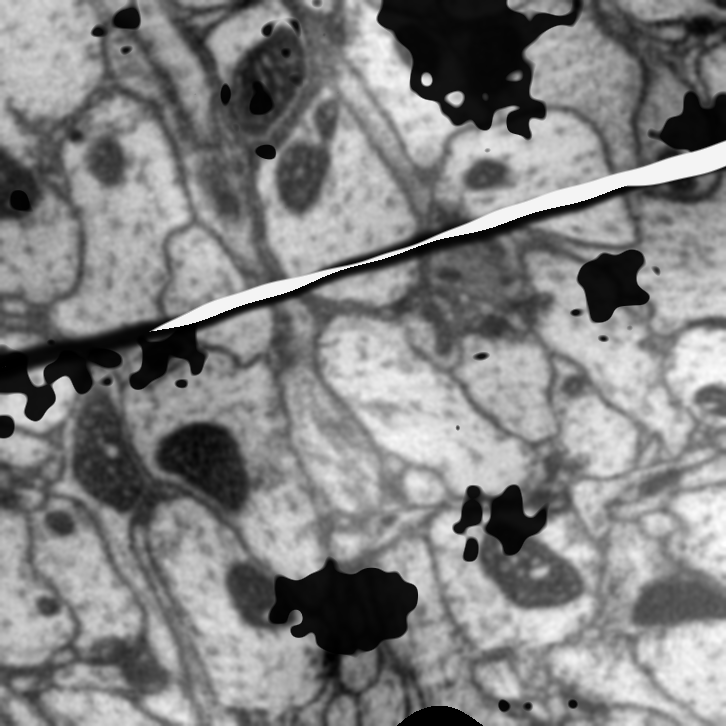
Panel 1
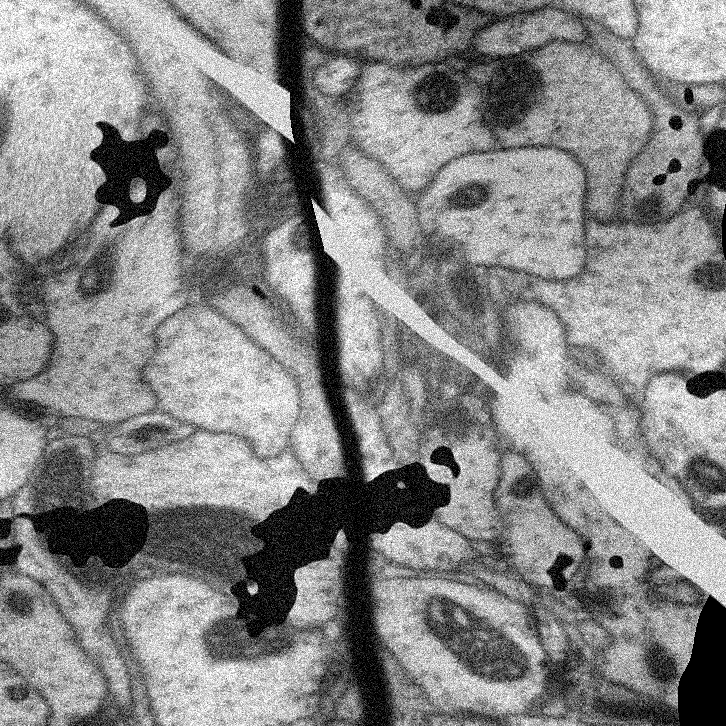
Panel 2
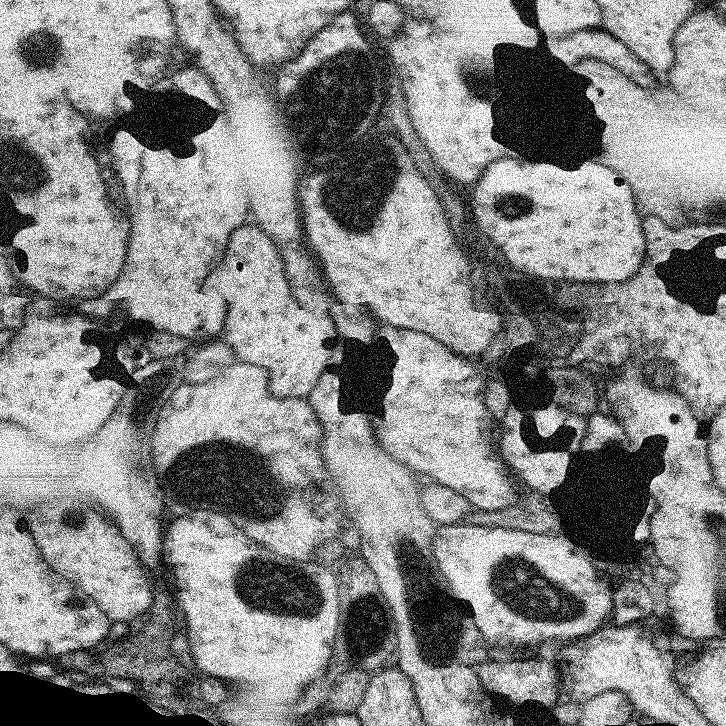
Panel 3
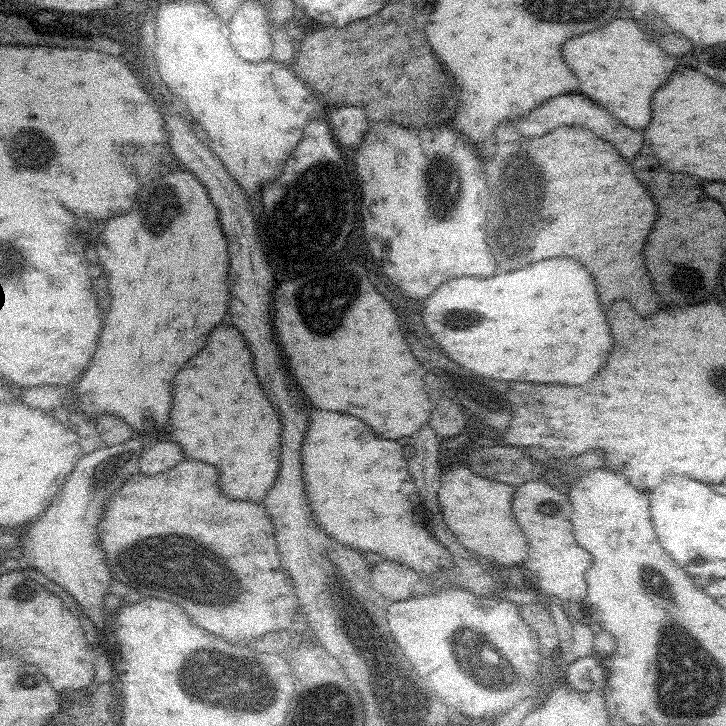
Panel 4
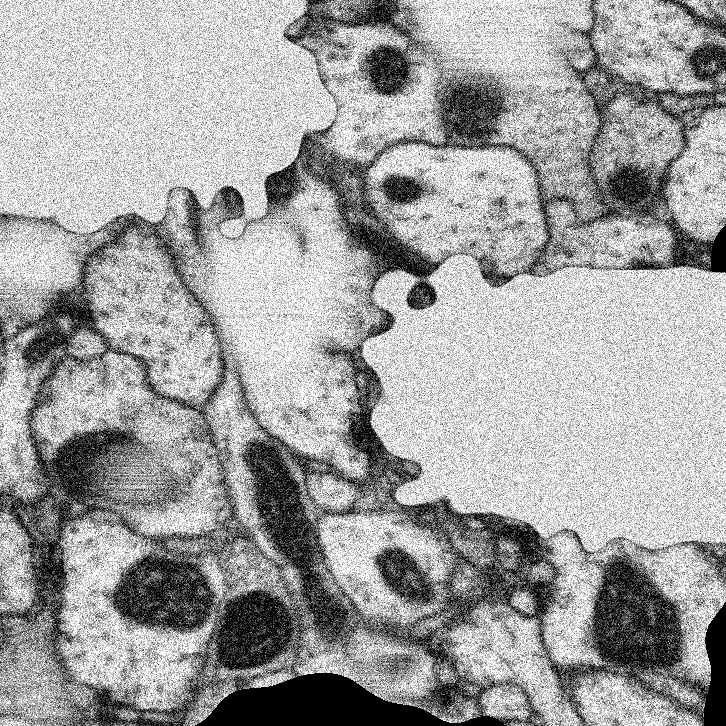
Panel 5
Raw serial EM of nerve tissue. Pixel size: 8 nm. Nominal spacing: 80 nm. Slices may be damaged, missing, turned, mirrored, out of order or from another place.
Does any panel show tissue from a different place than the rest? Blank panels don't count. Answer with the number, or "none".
none

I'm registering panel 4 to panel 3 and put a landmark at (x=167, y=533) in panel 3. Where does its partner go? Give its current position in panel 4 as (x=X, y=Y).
(x=120, y=614)

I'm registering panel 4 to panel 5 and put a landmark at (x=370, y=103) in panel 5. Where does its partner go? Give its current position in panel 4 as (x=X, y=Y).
(x=425, y=234)

